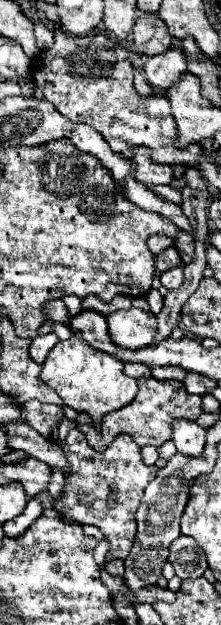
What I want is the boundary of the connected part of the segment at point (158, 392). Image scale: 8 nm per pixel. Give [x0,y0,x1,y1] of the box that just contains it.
[105,379,203,447]

